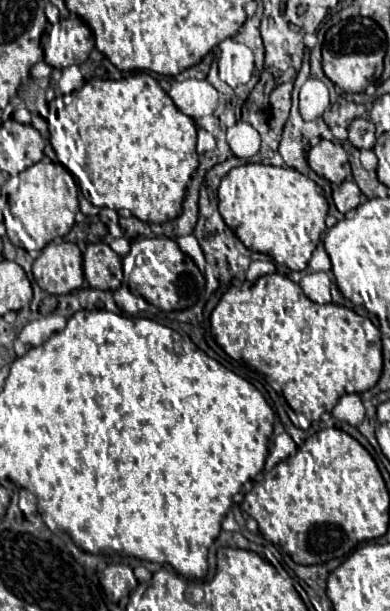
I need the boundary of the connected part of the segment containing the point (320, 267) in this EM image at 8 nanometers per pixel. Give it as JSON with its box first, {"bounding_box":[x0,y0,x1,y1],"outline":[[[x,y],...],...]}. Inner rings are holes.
{"bounding_box":[308,245,332,271],"outline":[[[322,245],[316,247],[316,251],[314,251],[308,267],[310,267],[310,271],[330,271],[330,267],[332,267],[332,265],[330,265],[330,257],[328,257],[328,253],[324,251]]]}

